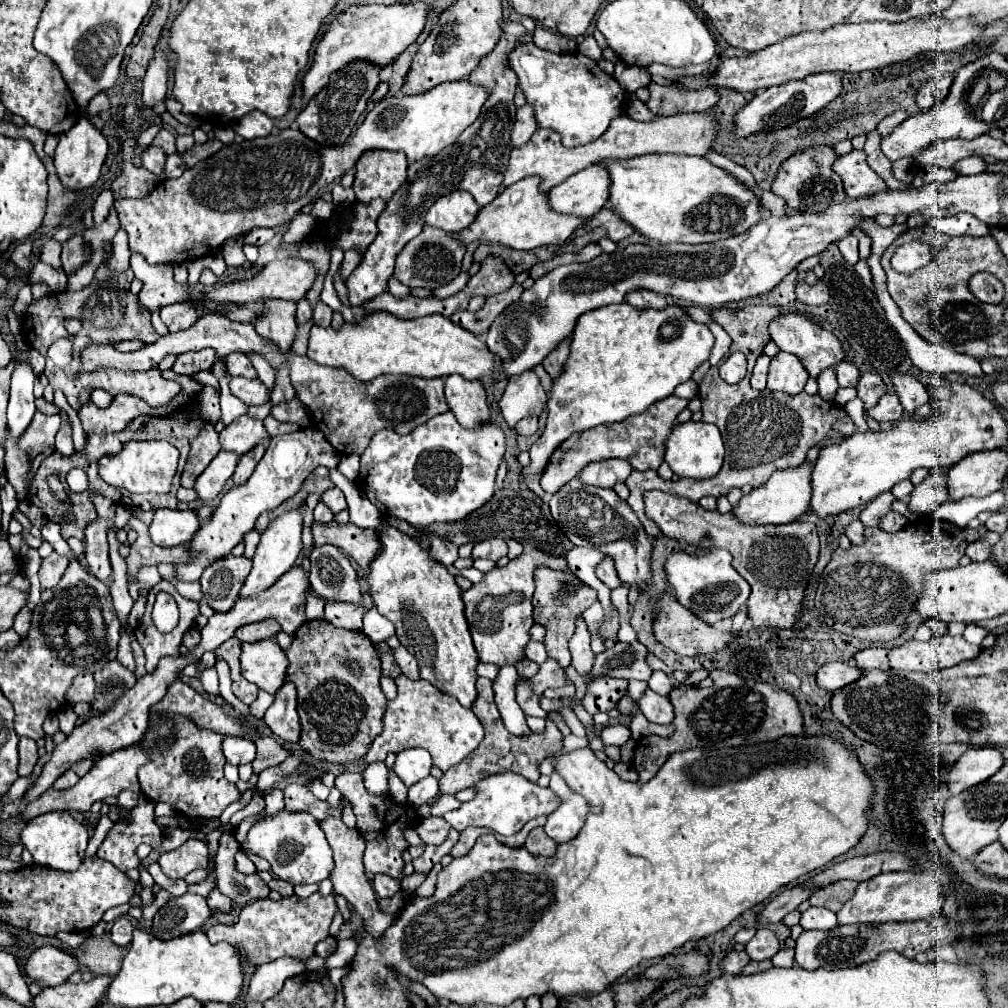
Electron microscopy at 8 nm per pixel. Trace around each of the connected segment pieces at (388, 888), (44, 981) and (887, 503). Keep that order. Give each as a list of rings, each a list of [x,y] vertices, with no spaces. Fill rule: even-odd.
[[[375,875],[373,887],[375,887],[375,893],[381,899],[383,897],[393,897],[397,891],[401,891],[401,883],[397,879],[391,879],[389,875]]]
[[[41,947],[33,951],[23,963],[23,973],[31,981],[37,981],[45,987],[65,983],[67,977],[77,969],[79,969],[77,959],[55,947]]]
[[[889,491],[889,493],[883,493],[881,497],[877,497],[875,501],[871,501],[871,503],[861,511],[859,521],[861,521],[863,525],[867,525],[867,527],[877,527],[877,519],[891,511],[891,503],[893,503],[893,501],[895,501],[895,497],[893,497],[891,491]]]

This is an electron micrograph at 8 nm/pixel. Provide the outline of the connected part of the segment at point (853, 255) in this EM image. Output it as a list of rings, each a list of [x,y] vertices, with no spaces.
[[[849,235],[849,237],[845,237],[843,241],[839,241],[837,247],[839,247],[841,255],[845,257],[845,261],[847,261],[849,265],[855,265],[855,263],[859,261],[859,253],[857,253],[857,237],[855,237],[855,235]]]

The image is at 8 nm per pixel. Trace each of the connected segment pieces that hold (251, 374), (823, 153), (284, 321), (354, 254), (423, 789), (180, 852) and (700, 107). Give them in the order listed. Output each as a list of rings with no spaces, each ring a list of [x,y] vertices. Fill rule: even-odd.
[[[239,353],[227,355],[227,369],[229,369],[229,375],[241,375],[247,379],[257,377],[257,371],[255,371],[255,367],[247,355],[239,355]]]
[[[819,145],[805,149],[793,157],[789,157],[777,173],[777,179],[771,187],[771,191],[787,201],[787,205],[793,211],[821,211],[827,209],[833,203],[843,203],[845,201],[845,191],[839,175],[831,169],[833,161],[837,159],[835,151],[831,147]]]
[[[265,299],[263,301],[263,315],[255,319],[255,329],[267,341],[275,343],[281,351],[291,349],[297,323],[295,323],[297,303],[285,299]]]
[[[345,251],[345,259],[341,263],[341,275],[343,275],[343,281],[347,279],[347,275],[351,275],[351,271],[359,265],[361,261],[361,253],[359,251]]]
[[[425,777],[423,781],[415,783],[413,787],[409,787],[409,803],[419,807],[423,805],[427,799],[437,797],[439,795],[439,787],[437,787],[437,779],[435,777]]]
[[[187,839],[175,851],[163,853],[159,865],[169,879],[183,879],[187,873],[207,867],[207,845],[199,839]]]
[[[649,83],[647,89],[649,89],[649,101],[645,105],[655,115],[709,111],[719,101],[717,89],[711,85],[703,89],[687,89],[675,83],[669,83],[669,85]]]

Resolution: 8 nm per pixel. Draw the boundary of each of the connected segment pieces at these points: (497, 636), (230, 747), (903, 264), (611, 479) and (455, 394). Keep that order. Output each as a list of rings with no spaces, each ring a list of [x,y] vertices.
[[[531,549],[521,557],[509,561],[505,567],[495,565],[495,569],[485,573],[485,577],[477,585],[471,585],[471,589],[461,593],[461,599],[465,603],[465,619],[483,663],[495,663],[503,667],[515,665],[515,661],[525,657],[523,647],[529,643],[529,629],[533,627],[533,571],[539,561],[541,565],[547,565],[551,569],[567,571],[565,559],[551,559],[543,551]]]
[[[227,737],[223,741],[223,753],[235,766],[251,763],[256,757],[256,746],[247,737]]]
[[[905,243],[903,247],[897,249],[897,253],[891,259],[891,265],[895,271],[903,273],[913,273],[915,269],[923,267],[925,263],[931,261],[931,247],[925,243]]]
[[[605,459],[605,461],[597,461],[597,463],[589,463],[577,479],[581,479],[583,483],[595,485],[595,487],[609,487],[613,489],[617,483],[623,483],[629,473],[631,473],[631,465],[627,461],[619,461],[619,459]]]
[[[451,375],[445,379],[445,397],[449,409],[455,413],[457,421],[471,429],[481,421],[489,421],[487,393],[479,379],[467,381],[461,375]]]

